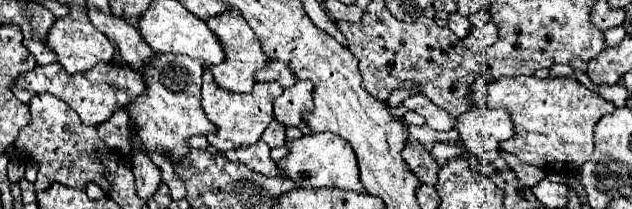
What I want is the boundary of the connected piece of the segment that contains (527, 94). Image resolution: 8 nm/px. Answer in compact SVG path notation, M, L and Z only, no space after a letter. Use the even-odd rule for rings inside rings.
M518 77L518 79L498 79L486 83L478 79L472 89L472 103L476 107L504 107L510 111L516 135L504 141L500 149L514 153L524 163L536 165L548 173L572 173L578 171L586 159L590 159L594 149L594 127L602 115L608 115L616 107L604 97L592 93L576 79L568 77Z

